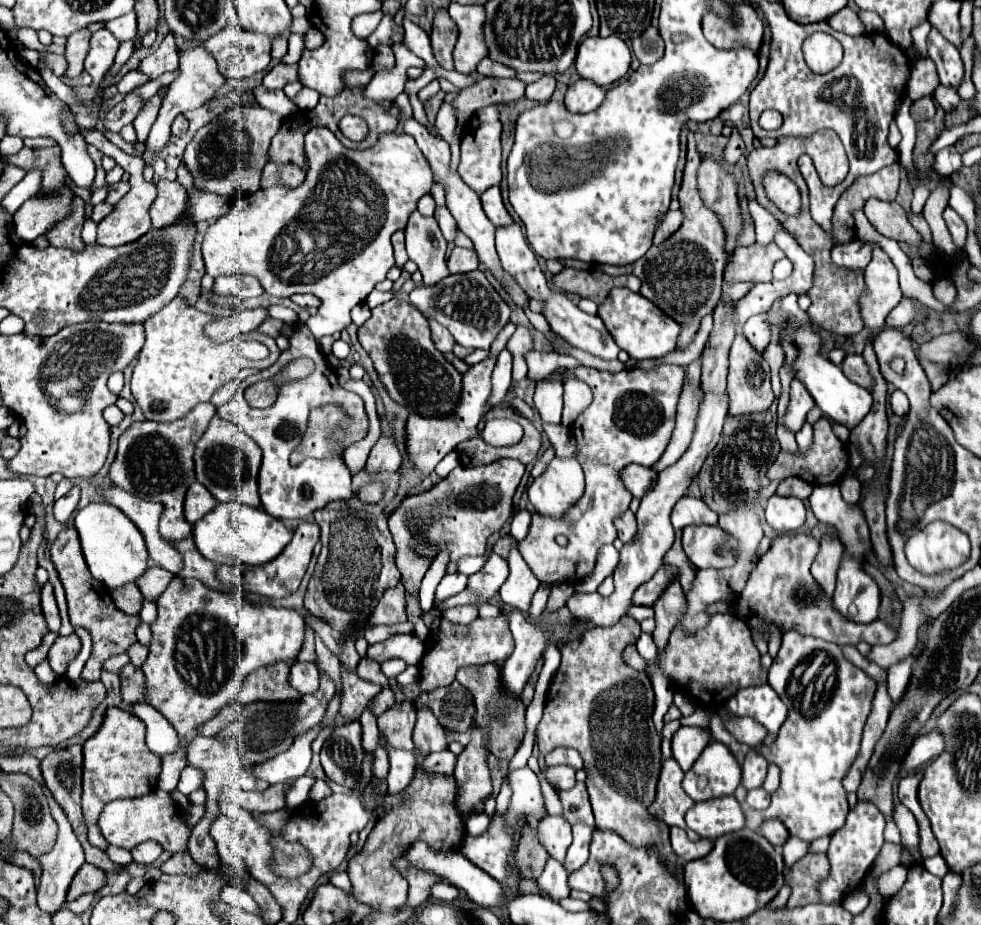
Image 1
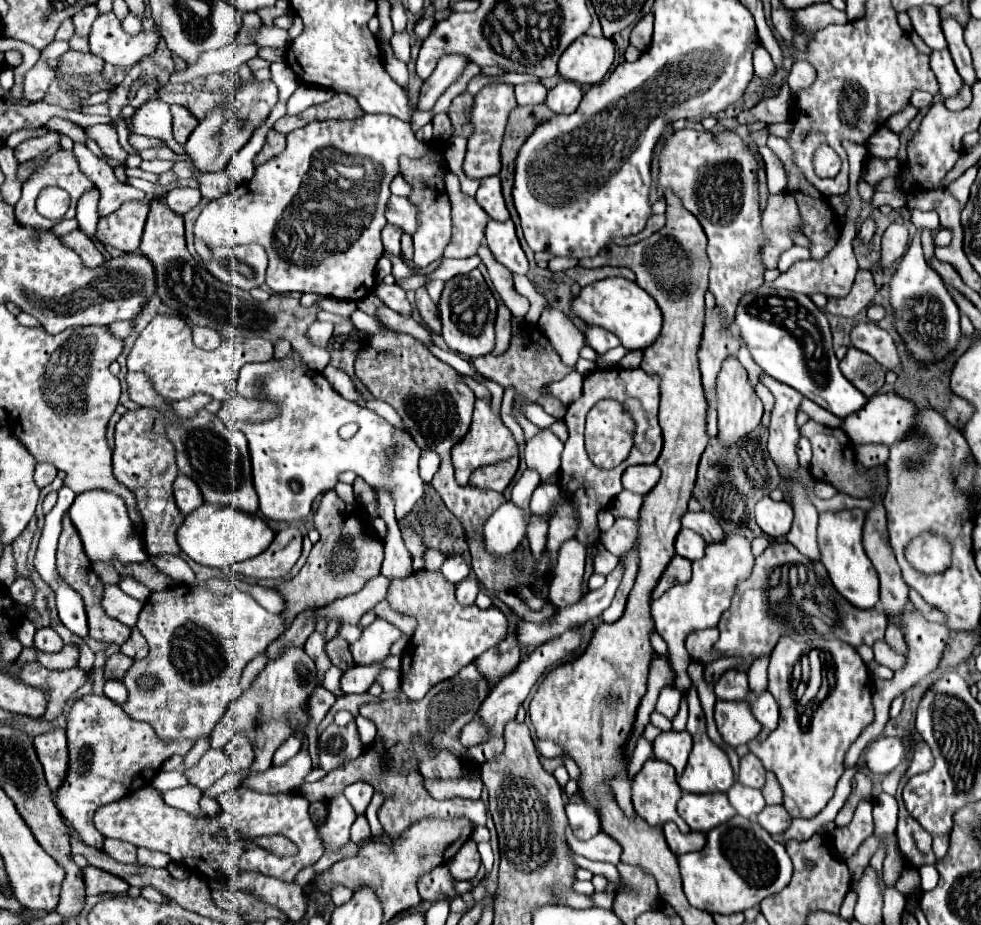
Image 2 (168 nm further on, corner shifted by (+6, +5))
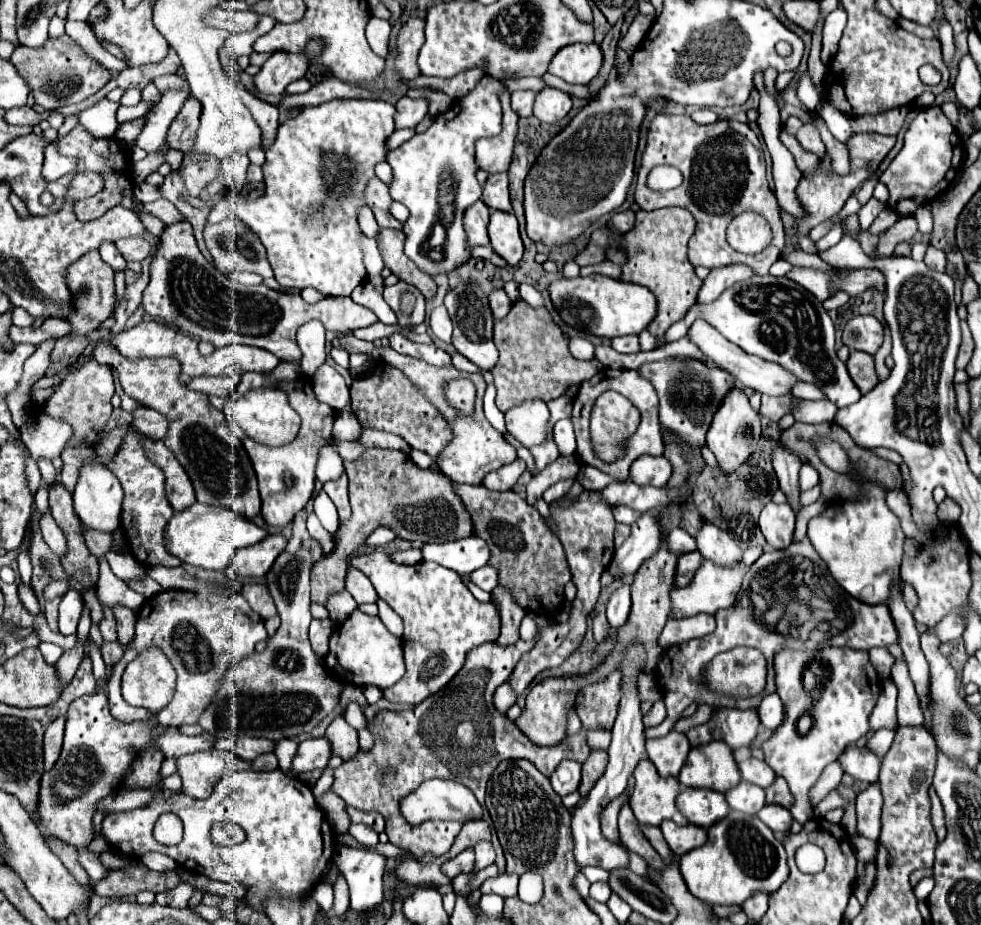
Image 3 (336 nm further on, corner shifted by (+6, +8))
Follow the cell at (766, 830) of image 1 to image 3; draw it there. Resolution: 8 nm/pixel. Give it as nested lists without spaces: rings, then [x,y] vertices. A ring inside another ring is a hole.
[[[765,805],[757,815],[773,833],[787,833],[793,823],[789,809],[781,805]]]

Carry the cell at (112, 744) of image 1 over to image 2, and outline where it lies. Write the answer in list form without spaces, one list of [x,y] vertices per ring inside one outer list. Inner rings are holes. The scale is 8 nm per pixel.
[[[83,696],[75,700],[67,718],[69,772],[61,792],[53,796],[59,812],[73,824],[81,840],[89,846],[103,846],[103,836],[93,826],[93,812],[101,804],[121,800],[153,782],[163,762],[175,754],[187,754],[193,744],[161,744],[147,722],[137,722],[107,696]]]

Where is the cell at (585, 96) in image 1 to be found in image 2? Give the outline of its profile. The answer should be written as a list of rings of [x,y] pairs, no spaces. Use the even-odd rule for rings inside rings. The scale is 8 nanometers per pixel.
[[[563,80],[553,90],[547,92],[547,100],[545,102],[555,114],[571,114],[579,106],[581,98],[583,98],[581,86],[577,82]]]

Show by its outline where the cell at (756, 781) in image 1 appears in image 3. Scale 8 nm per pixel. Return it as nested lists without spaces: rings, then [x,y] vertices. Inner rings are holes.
[[[751,757],[751,759],[747,759],[747,761],[743,761],[743,763],[739,763],[739,771],[741,771],[741,777],[745,779],[745,781],[749,781],[749,783],[755,783],[755,785],[759,785],[759,787],[769,787],[769,785],[773,785],[773,781],[775,781],[775,771],[765,763],[765,761],[759,761],[759,759],[755,759],[755,757]]]

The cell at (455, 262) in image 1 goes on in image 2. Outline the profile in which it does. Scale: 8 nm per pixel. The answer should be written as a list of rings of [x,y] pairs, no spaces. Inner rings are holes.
[[[453,172],[445,174],[445,190],[449,194],[453,212],[453,234],[444,250],[444,258],[471,258],[485,240],[485,210],[459,188],[459,178]]]

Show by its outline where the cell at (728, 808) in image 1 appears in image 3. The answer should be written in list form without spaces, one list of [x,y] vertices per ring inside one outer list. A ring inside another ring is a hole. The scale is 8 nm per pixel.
[[[687,787],[677,795],[677,809],[687,817],[689,823],[699,827],[711,827],[729,813],[723,793],[697,787]]]

